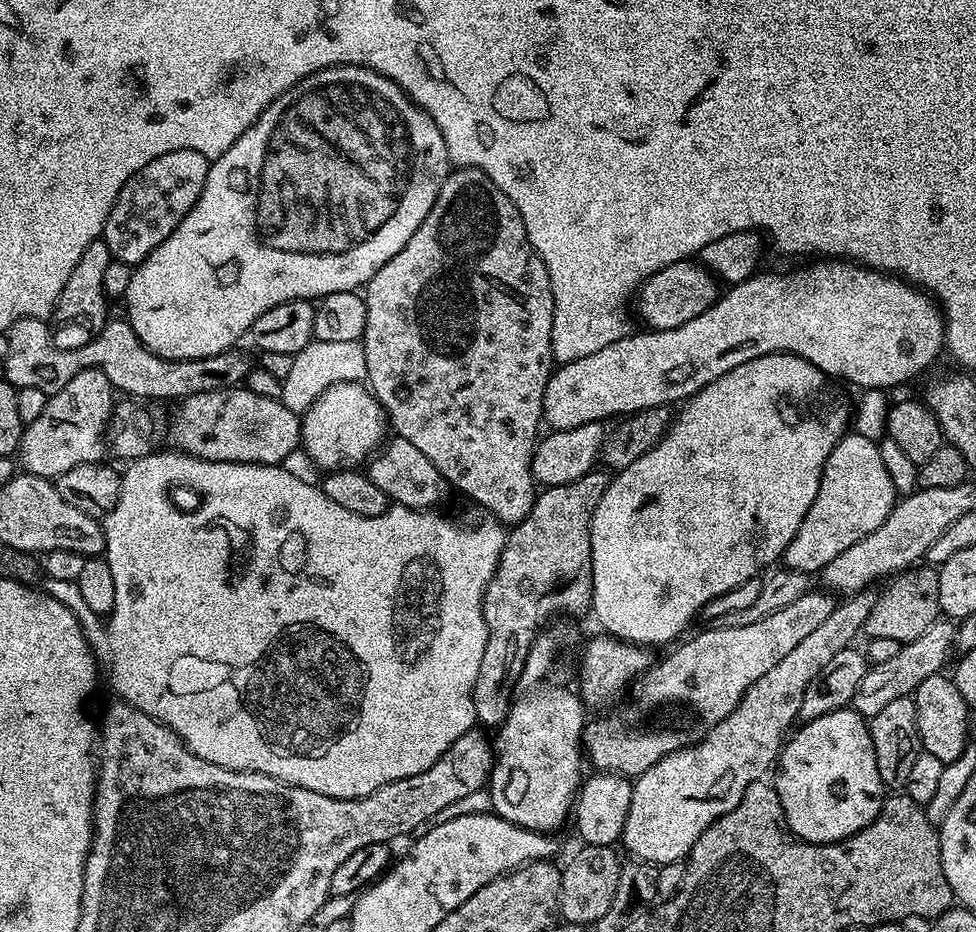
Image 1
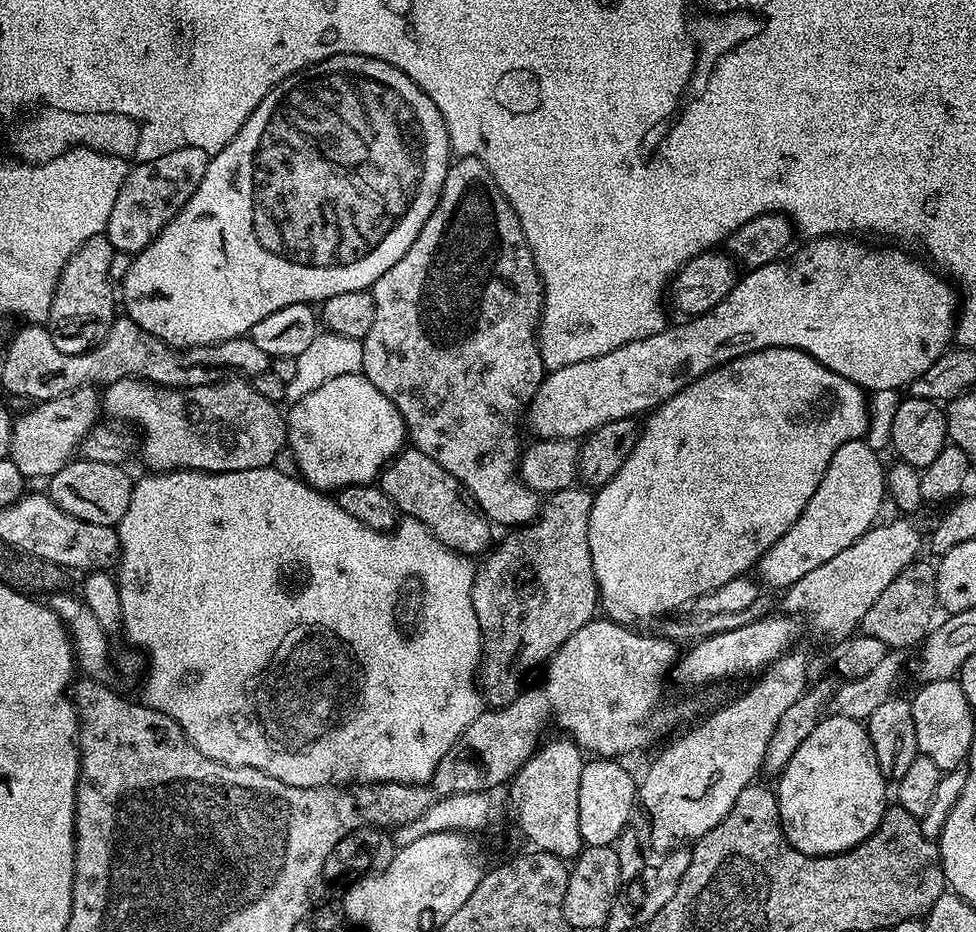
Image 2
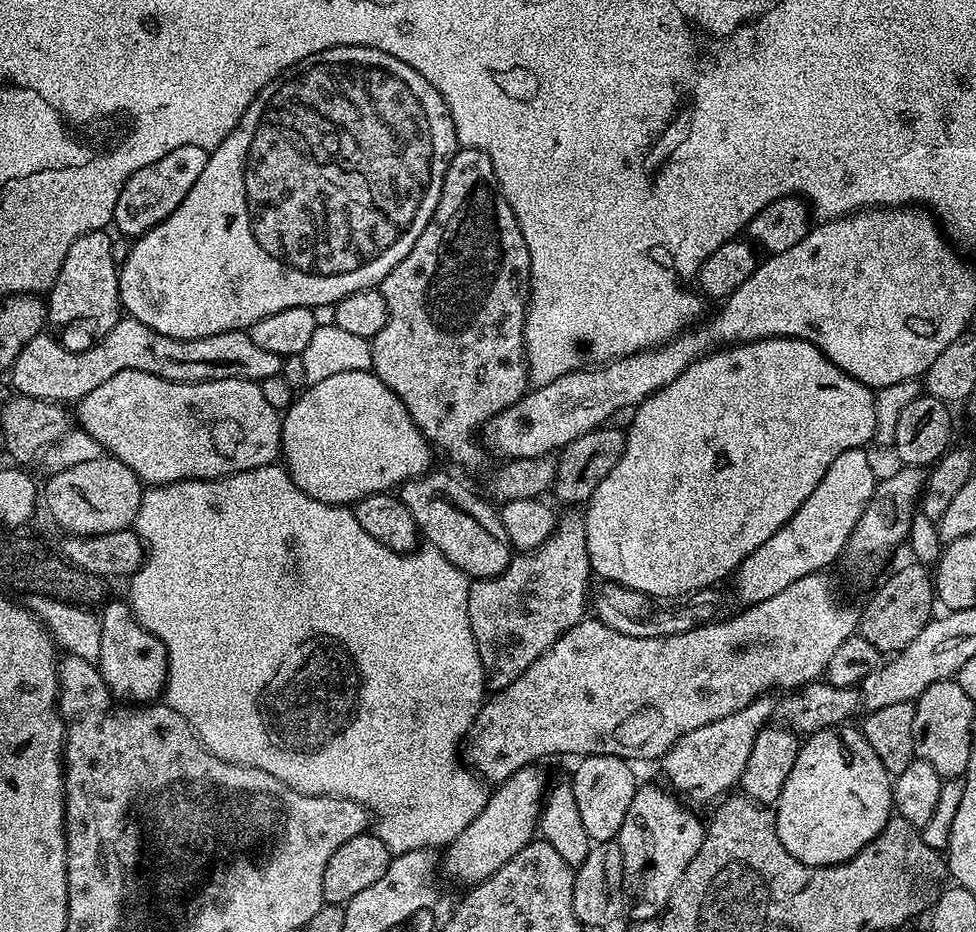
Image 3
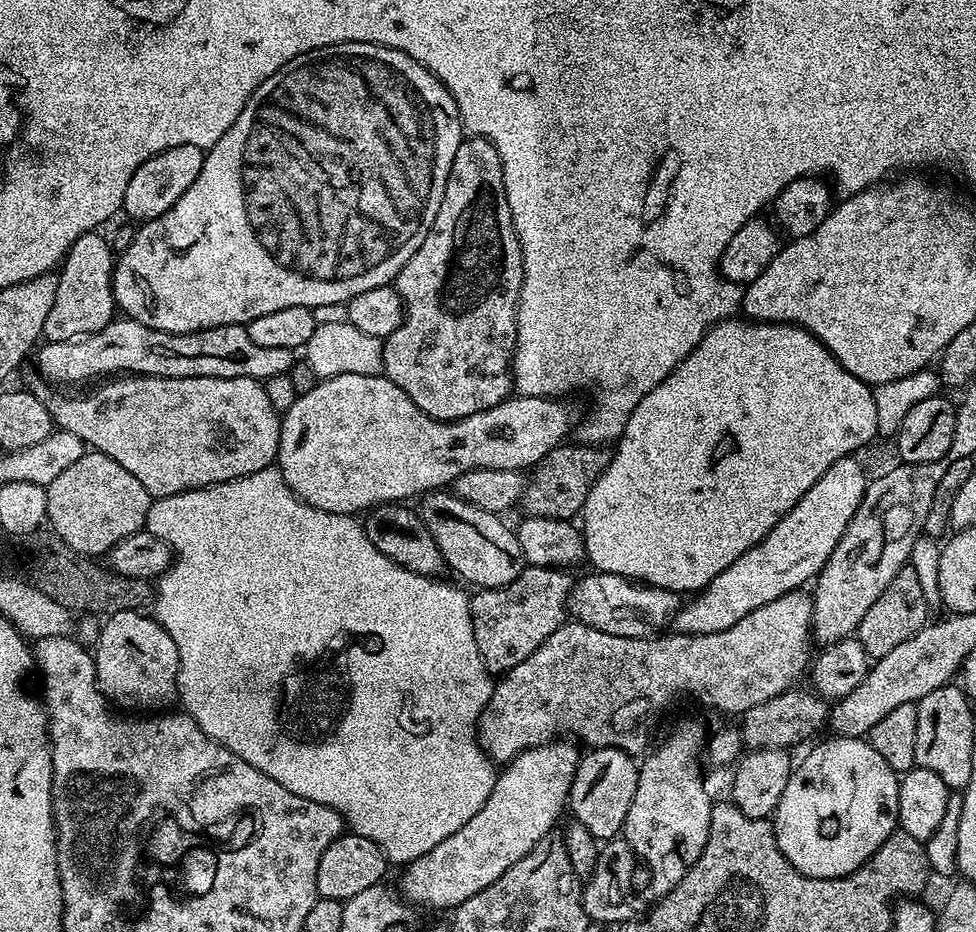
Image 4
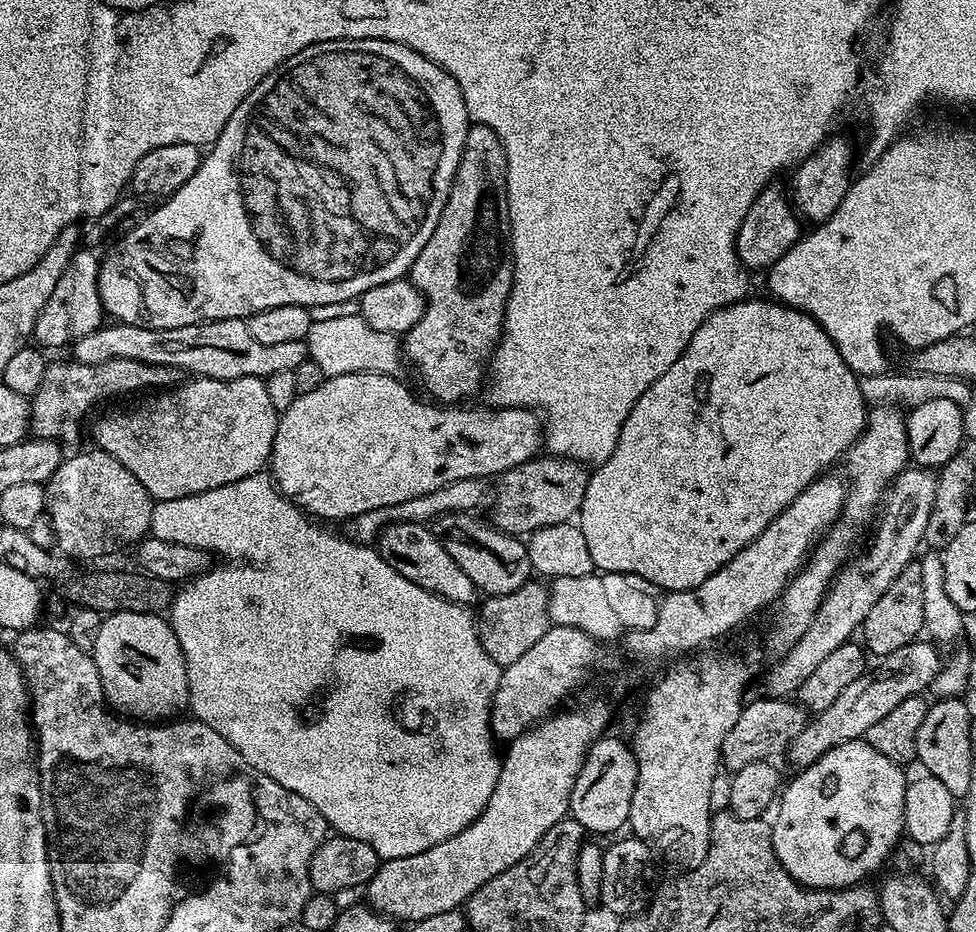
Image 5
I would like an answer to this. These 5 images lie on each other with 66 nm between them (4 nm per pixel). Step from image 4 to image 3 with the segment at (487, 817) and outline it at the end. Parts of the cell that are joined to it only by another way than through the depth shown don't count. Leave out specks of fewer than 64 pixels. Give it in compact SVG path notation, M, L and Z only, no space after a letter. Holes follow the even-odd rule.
M529 766L518 770L510 778L503 780L497 788L500 789L489 795L482 814L478 814L478 818L474 818L474 822L470 822L470 826L466 826L466 830L462 830L462 834L458 834L458 838L443 849L443 875L445 872L450 879L457 880L458 883L464 884L463 886L480 884L486 878L490 878L490 874L502 870L502 866L506 866L506 862L510 862L510 858L514 858L514 854L518 854L518 850L522 850L526 845L531 844L537 835L540 810L546 799L544 772L540 769L540 766Z

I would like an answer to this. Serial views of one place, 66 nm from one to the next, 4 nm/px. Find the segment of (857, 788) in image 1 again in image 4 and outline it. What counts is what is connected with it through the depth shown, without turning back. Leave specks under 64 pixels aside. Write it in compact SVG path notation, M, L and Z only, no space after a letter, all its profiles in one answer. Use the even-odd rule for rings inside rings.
M839 734L833 735L831 738L833 740L824 740L821 744L813 743L811 745L813 748L805 754L804 761L801 764L799 761L793 767L790 782L786 782L786 790L782 794L782 802L778 802L776 811L771 817L772 829L776 832L778 850L782 850L782 854L786 854L790 866L794 866L794 870L798 870L810 878L838 878L858 870L858 866L862 866L868 861L878 850L878 846L882 846L882 842L886 842L886 838L890 838L890 834L897 831L898 828L900 776L890 766L886 766L882 754L878 754L878 750L874 750L874 746L870 746L867 739L859 736L841 736Z

